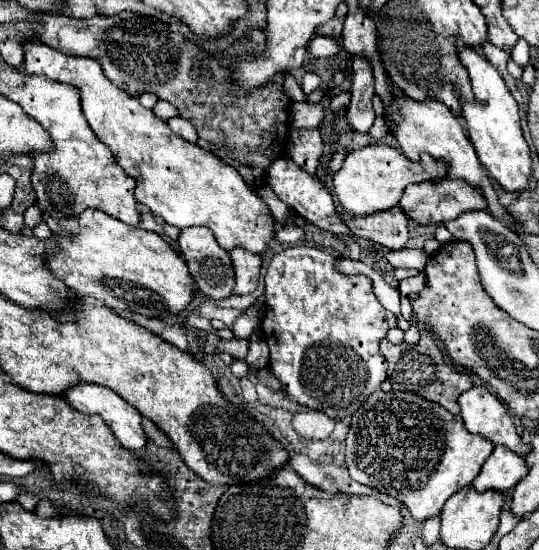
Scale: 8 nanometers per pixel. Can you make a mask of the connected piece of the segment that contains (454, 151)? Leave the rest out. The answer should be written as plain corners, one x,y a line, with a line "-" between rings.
394,88
394,102
392,102
392,108
390,108
390,116
386,118
386,124
388,126
396,124
394,136
396,136
398,144
400,144
400,148
404,150
406,158
420,160
420,154
430,154
436,160
442,160
444,164
448,164
446,178
450,178
450,180
466,180
468,184
472,184
472,188
478,188
484,194
484,198
488,202
488,212
492,216
496,216
496,220
500,220
508,228
518,226
518,222
500,204
498,190
496,190
492,178
486,174
484,166
480,164
480,160
476,156
476,150
474,150
472,142
468,140
464,124
448,108
444,108
442,102
438,102
438,100
416,102
416,100
410,100
400,90

